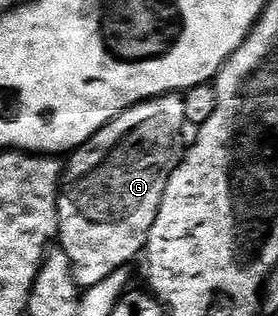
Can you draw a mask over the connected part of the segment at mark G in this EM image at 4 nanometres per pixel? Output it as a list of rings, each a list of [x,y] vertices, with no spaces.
[[[164,94],[148,102],[139,102],[106,124],[86,144],[67,155],[64,177],[60,179],[58,196],[59,249],[70,256],[70,268],[81,291],[94,284],[102,284],[106,276],[125,269],[136,257],[145,253],[150,228],[158,220],[158,208],[166,192],[166,184],[174,168],[184,156],[182,128],[184,127],[184,100],[180,94]]]

